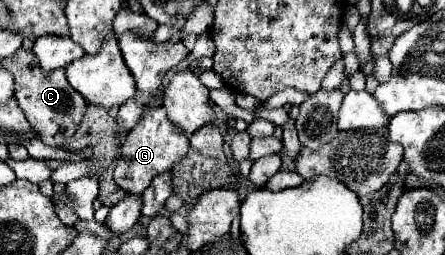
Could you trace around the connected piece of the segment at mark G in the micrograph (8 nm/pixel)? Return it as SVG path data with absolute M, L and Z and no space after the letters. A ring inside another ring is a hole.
M155 107L127 133L113 179L121 189L133 195L141 195L149 187L155 175L163 171L171 171L173 165L187 155L187 151L189 151L189 139L167 119L163 107Z

